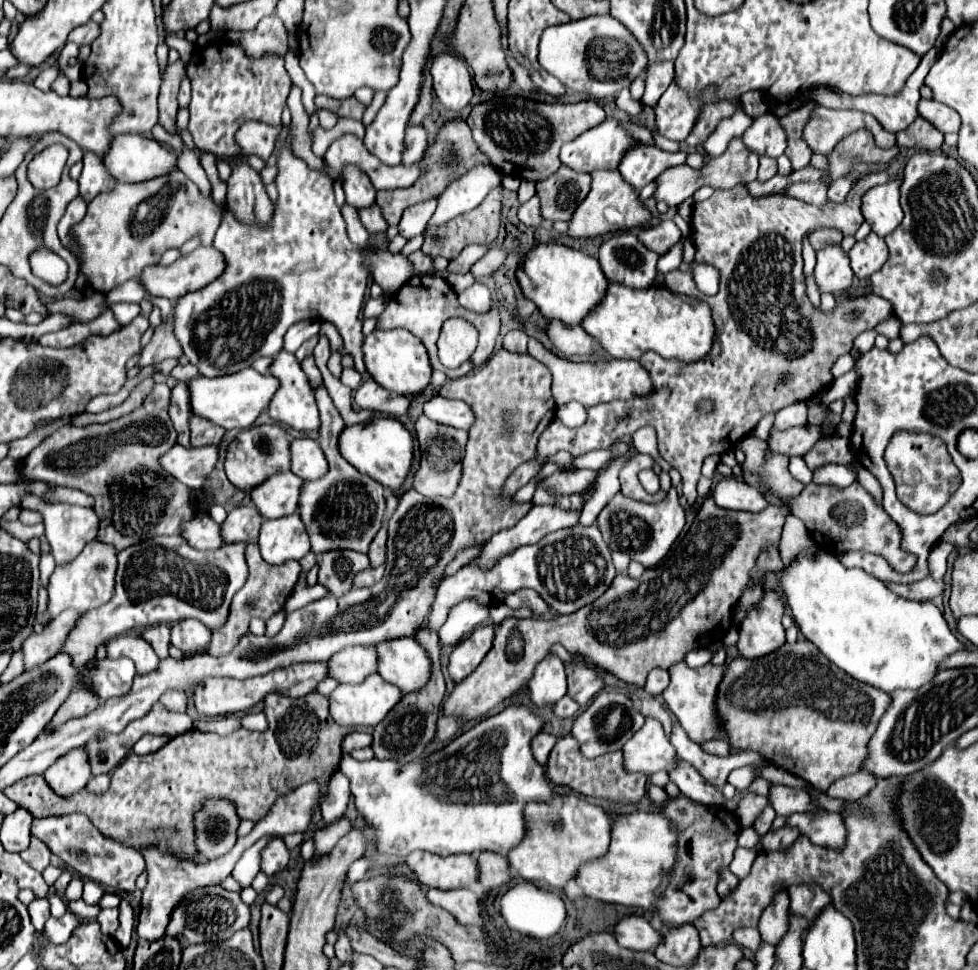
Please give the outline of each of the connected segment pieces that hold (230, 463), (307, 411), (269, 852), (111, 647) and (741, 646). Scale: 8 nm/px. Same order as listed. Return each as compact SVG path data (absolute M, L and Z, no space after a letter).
M260 425L260 427L246 429L228 447L224 469L230 483L234 483L242 491L250 491L258 487L262 481L266 481L274 473L290 471L290 439L286 431L280 425Z
M282 349L276 355L276 359L274 359L272 367L270 367L270 373L280 379L280 389L274 395L274 399L270 403L270 409L268 409L270 417L274 421L290 425L290 427L294 427L298 431L314 431L314 429L318 429L320 417L318 417L318 405L316 405L316 399L314 399L314 391L310 387L308 377L304 375L300 363L296 361L296 357L292 353L288 353L288 351Z
M276 837L264 851L262 851L262 871L266 875L274 875L278 871L284 871L290 861L290 851L284 845L282 837Z
M120 635L120 637L114 637L112 641L108 641L106 649L108 649L110 659L118 659L118 657L124 657L124 655L130 657L136 663L138 675L152 673L160 665L160 657L154 653L152 645L148 641L144 641L142 637Z
M768 589L762 599L748 611L746 619L740 623L738 651L746 659L758 659L782 647L786 643L784 627L784 599L780 591Z

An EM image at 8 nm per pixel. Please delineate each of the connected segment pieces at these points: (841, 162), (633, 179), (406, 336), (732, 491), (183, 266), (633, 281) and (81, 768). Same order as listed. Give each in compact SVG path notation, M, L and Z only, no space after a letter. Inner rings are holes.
M862 129L856 131L856 135L850 135L840 141L840 145L834 147L830 155L830 173L832 179L840 179L844 175L850 175L852 167L858 163L888 163L892 157L896 157L898 149L880 149L874 143L874 137Z
M638 143L626 157L622 157L622 163L618 165L620 175L634 187L642 189L644 185L652 183L662 171L674 165L682 165L686 161L686 153L668 153L658 149L656 145L644 145Z
M376 329L370 335L366 335L364 337L364 363L366 363L368 373L374 377L378 385L398 395L412 397L412 395L422 393L430 385L432 365L428 359L428 351L422 345L422 341L418 341L418 337L414 337L406 329L394 329L394 331Z
M736 479L720 481L714 487L712 497L718 507L734 509L734 511L756 513L756 511L762 511L768 507L768 501L760 495L760 491L756 487L748 485L746 481L736 481Z
M200 245L190 255L174 261L170 267L160 267L160 265L146 267L144 273L140 275L140 279L150 295L160 295L170 301L178 301L186 293L192 293L192 291L202 289L204 285L210 285L210 281L214 281L218 275L222 275L222 269L226 269L226 259L222 257L222 253L218 253L218 249L214 249L214 247Z
M616 233L600 247L598 261L612 283L626 287L650 287L656 279L658 253L646 249L636 235Z
M84 747L70 749L66 755L58 757L58 761L54 761L44 771L46 783L60 797L70 797L72 793L84 789L90 777L92 777L90 761L88 761L88 753Z

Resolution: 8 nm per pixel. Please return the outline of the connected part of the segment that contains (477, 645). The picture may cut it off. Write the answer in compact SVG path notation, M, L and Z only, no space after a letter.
M480 625L466 639L462 639L450 655L450 665L448 665L450 677L456 683L466 679L478 667L478 663L482 663L482 659L492 647L492 641L494 641L492 625Z

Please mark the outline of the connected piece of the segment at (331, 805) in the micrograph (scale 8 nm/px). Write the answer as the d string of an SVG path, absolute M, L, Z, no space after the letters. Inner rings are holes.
M334 775L328 783L328 795L320 805L322 821L332 823L332 821L338 821L338 817L344 817L348 801L350 801L348 779L344 775Z

